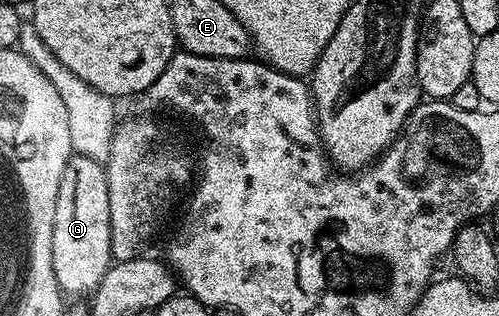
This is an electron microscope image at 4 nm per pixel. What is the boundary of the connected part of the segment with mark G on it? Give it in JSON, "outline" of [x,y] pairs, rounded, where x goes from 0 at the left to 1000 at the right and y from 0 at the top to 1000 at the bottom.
{"outline":[[[160,494],[140,500],[134,532],[126,532],[126,570],[118,570],[118,633],[110,633],[110,722],[104,763],[108,788],[110,883],[124,930],[146,949],[162,949],[184,934],[198,886],[218,854],[222,797],[222,633],[218,630],[218,554],[212,528],[188,503]]]}

